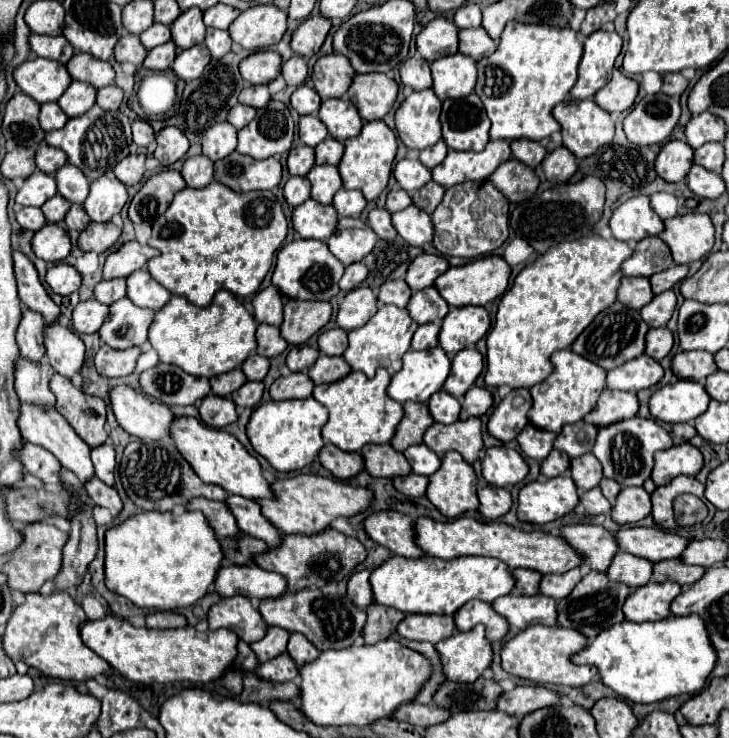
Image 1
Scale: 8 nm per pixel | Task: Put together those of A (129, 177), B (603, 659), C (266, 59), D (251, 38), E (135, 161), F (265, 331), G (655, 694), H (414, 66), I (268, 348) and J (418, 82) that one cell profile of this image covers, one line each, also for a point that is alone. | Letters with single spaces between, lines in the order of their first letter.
A E
B G
C
D
F I
H J

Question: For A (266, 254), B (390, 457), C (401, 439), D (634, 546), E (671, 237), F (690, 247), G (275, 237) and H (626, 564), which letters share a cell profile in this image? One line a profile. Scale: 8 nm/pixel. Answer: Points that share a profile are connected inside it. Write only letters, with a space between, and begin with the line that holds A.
A G
B
C
D
E F
H

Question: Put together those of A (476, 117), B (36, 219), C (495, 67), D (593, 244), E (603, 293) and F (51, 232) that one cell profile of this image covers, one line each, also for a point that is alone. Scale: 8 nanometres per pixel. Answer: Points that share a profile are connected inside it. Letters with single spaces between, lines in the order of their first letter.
A
B
C
D E
F

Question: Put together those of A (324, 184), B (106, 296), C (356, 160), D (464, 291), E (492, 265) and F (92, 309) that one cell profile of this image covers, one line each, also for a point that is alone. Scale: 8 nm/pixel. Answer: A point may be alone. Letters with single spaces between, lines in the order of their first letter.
A
B
C
D E
F

